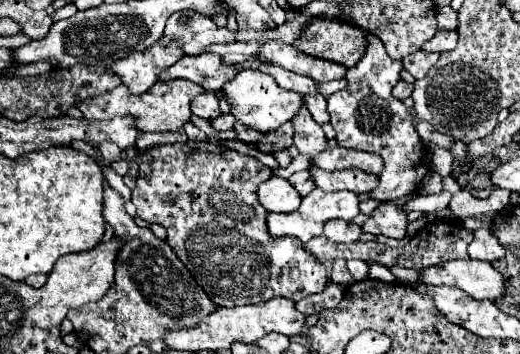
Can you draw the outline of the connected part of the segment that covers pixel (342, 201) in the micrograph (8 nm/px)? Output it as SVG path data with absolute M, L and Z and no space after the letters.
M315 188L311 194L307 194L303 198L299 210L291 212L291 214L275 214L275 212L271 212L267 216L267 226L269 226L271 236L293 236L293 238L297 238L301 242L307 242L309 238L315 238L315 236L323 234L323 226L325 226L327 220L333 220L333 218L353 220L359 212L361 210L359 210L357 194L351 194L351 192L331 192L331 194L327 194L325 190Z

